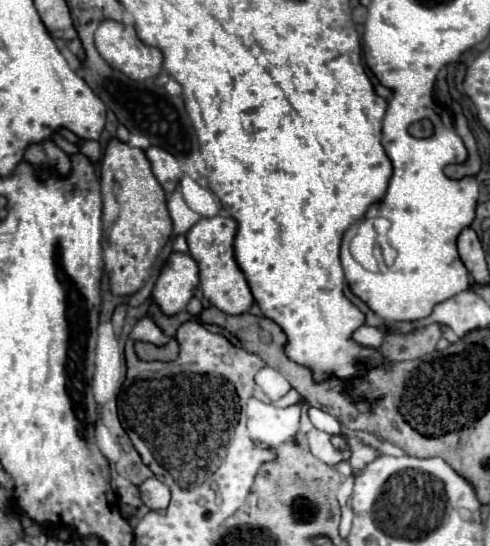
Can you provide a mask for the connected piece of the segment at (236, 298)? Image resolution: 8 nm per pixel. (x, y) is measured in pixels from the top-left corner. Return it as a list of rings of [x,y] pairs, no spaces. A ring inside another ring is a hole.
[[[216,215],[210,219],[200,219],[190,231],[190,255],[200,265],[200,287],[204,297],[228,315],[240,315],[250,311],[254,297],[250,293],[248,281],[234,261],[234,237],[238,233],[238,223],[228,215]]]

